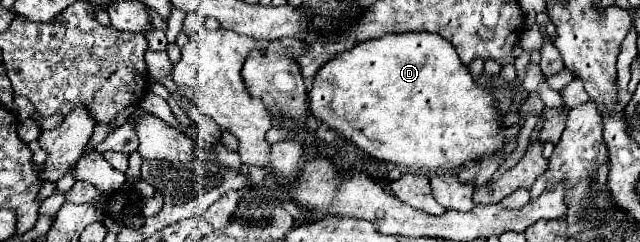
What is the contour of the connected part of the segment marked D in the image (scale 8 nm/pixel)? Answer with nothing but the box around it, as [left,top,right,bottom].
[307,34,503,176]

